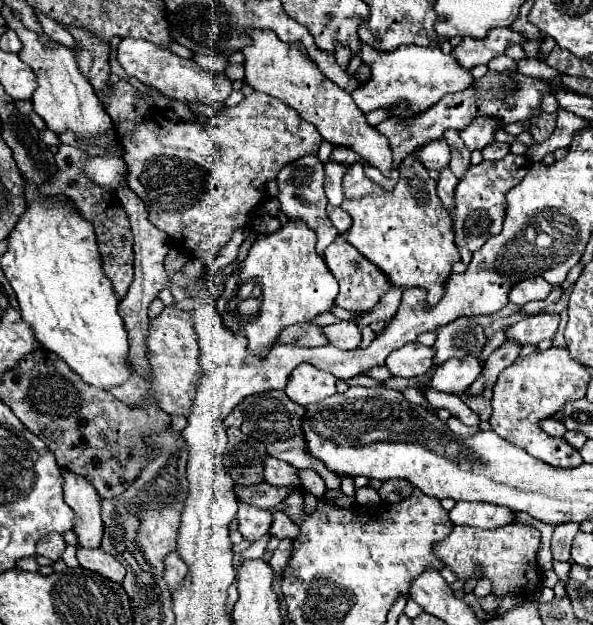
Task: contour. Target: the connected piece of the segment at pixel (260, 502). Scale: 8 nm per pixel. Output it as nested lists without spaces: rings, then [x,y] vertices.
[[[257,483],[257,485],[251,485],[251,487],[235,485],[235,495],[239,499],[253,503],[257,507],[265,507],[265,509],[277,507],[281,501],[285,501],[285,497],[291,491],[295,491],[295,485],[289,485],[289,487],[275,487],[275,485],[269,485],[269,483]]]

